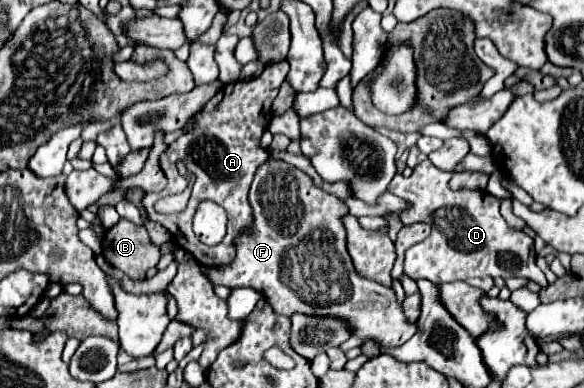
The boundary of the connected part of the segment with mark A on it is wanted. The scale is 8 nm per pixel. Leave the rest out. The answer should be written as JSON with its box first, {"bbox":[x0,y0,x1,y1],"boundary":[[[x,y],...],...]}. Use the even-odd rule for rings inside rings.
{"bbox":[143,61,289,267],"boundary":[[[279,61],[273,65],[267,65],[265,71],[249,81],[235,81],[225,85],[195,117],[193,117],[193,129],[189,133],[185,133],[183,137],[179,137],[175,143],[171,143],[167,147],[167,151],[161,155],[159,163],[163,173],[169,179],[169,185],[155,195],[145,195],[143,197],[143,205],[149,213],[151,221],[159,221],[161,225],[167,227],[167,231],[171,233],[173,241],[177,243],[177,247],[189,251],[201,265],[205,267],[213,267],[213,265],[227,265],[235,259],[235,239],[237,235],[245,233],[253,219],[251,219],[251,205],[247,201],[247,189],[253,181],[253,173],[255,169],[265,163],[269,159],[269,151],[261,147],[261,135],[265,131],[265,127],[271,121],[271,105],[273,99],[279,93],[281,83],[285,81],[285,75],[289,71],[289,63],[287,61]],[[183,159],[185,169],[189,175],[195,177],[193,183],[193,191],[191,191],[191,199],[189,205],[181,211],[181,213],[157,213],[155,211],[155,201],[173,193],[181,193],[183,189],[189,187],[189,181],[181,177],[177,163]],[[201,199],[213,199],[217,201],[221,207],[227,209],[227,235],[225,239],[217,245],[217,247],[209,247],[205,243],[201,243],[197,239],[197,235],[191,229],[191,217],[195,213],[195,203]]]}

